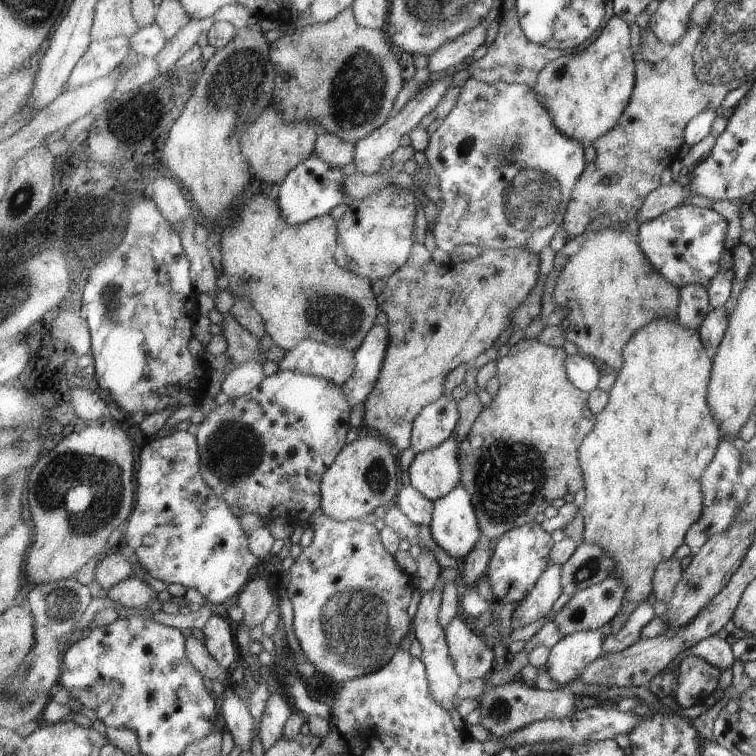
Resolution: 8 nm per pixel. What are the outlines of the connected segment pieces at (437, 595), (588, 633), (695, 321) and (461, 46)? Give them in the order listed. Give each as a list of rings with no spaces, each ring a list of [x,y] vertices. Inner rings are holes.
[[[455,568],[442,569],[439,586],[435,586],[435,590],[431,590],[431,592],[421,594],[417,612],[412,620],[414,636],[422,648],[420,659],[428,667],[429,686],[432,686],[433,698],[436,698],[437,702],[440,702],[441,706],[444,706],[445,710],[449,712],[456,710],[456,707],[453,707],[453,702],[459,701],[456,696],[463,680],[460,672],[456,669],[456,662],[450,654],[445,626],[440,622],[440,612],[443,590],[447,584],[455,582],[457,576],[459,576],[459,572]]]
[[[584,630],[583,632],[576,632],[571,636],[563,637],[550,649],[550,655],[546,662],[546,672],[561,688],[567,688],[569,682],[579,678],[589,664],[593,664],[597,658],[603,655],[605,641],[606,637],[603,636],[601,630]]]
[[[690,284],[680,288],[678,322],[681,323],[681,326],[699,332],[711,311],[708,288],[700,284]]]
[[[482,21],[477,28],[441,46],[437,52],[433,52],[427,69],[429,72],[443,72],[447,68],[452,68],[451,66],[457,67],[465,58],[475,54],[485,42],[490,42],[491,38],[489,24]]]

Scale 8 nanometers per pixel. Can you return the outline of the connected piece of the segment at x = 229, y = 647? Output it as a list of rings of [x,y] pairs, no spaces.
[[[213,615],[202,632],[207,650],[225,670],[231,671],[241,662],[240,650],[235,644],[236,634],[233,634],[233,626],[227,616]]]

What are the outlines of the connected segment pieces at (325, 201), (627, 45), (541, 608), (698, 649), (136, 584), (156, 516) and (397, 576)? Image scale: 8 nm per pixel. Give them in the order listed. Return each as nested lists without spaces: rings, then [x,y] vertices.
[[[311,155],[305,162],[293,169],[280,186],[277,202],[282,208],[281,214],[284,214],[285,220],[293,226],[299,226],[314,218],[325,216],[335,206],[343,204],[345,178],[347,176],[342,168],[329,166],[329,162],[325,162],[325,159]]]
[[[614,15],[607,22],[600,35],[586,49],[564,54],[551,61],[541,71],[535,90],[540,101],[552,114],[553,122],[565,136],[583,142],[587,147],[598,138],[605,136],[619,124],[621,116],[628,109],[636,85],[636,57],[631,49],[631,28],[624,18]]]
[[[550,565],[513,614],[513,628],[523,628],[527,624],[537,622],[539,618],[547,617],[557,598],[563,593],[563,567]]]
[[[718,635],[699,642],[697,646],[693,646],[691,650],[688,650],[688,654],[706,660],[707,663],[713,664],[719,670],[731,669],[737,661],[732,649],[732,643],[727,639],[719,638]]]
[[[138,577],[129,578],[117,586],[108,590],[108,596],[121,606],[127,606],[136,610],[151,609],[153,600],[157,600],[157,593],[147,582]]]
[[[173,431],[149,442],[138,460],[137,510],[123,529],[123,540],[134,550],[138,563],[150,576],[166,584],[182,584],[195,588],[211,603],[223,604],[237,596],[249,582],[249,570],[258,566],[260,558],[249,548],[248,531],[231,512],[231,505],[221,500],[201,476],[200,446],[196,435]]]
[[[322,514],[311,527],[314,532],[312,541],[289,570],[290,582],[286,588],[293,604],[294,634],[309,662],[333,680],[343,683],[369,676],[393,660],[399,652],[399,643],[411,630],[407,607],[415,590],[411,582],[413,576],[397,566],[394,555],[387,552],[373,523],[362,520],[339,522]]]

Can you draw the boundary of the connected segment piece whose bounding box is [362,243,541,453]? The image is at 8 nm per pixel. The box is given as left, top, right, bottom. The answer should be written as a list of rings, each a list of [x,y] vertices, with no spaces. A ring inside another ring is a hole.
[[[416,243],[407,265],[387,278],[372,281],[380,310],[388,319],[391,340],[378,384],[364,403],[363,429],[393,442],[398,453],[410,448],[417,416],[426,406],[447,394],[445,381],[452,370],[461,364],[472,364],[477,356],[495,346],[499,336],[509,328],[517,308],[528,300],[532,290],[536,288],[541,276],[539,272],[541,258],[531,250],[486,248],[481,256],[475,257],[471,262],[443,265],[436,263],[425,244]]]

